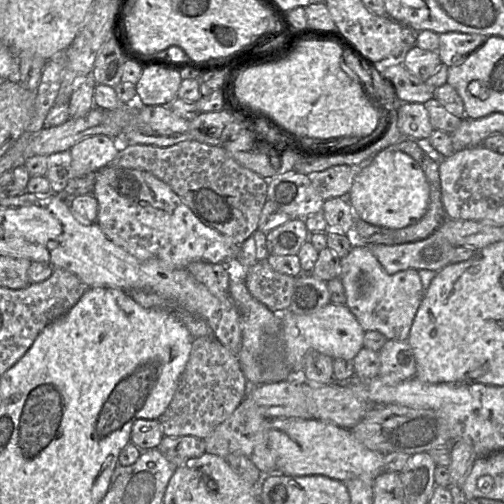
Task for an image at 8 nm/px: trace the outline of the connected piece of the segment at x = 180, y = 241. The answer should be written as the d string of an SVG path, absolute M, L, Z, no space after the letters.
M106 166L95 174L92 195L98 202L96 223L112 242L138 259L157 257L168 266L187 269L191 262L222 263L237 258L240 252L241 244L236 244L231 238L203 224L168 184L150 172Z

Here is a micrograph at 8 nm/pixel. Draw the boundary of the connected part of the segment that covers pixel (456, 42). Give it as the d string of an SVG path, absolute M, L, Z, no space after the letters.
M446 32L439 34L438 55L444 65L455 66L464 62L467 56L478 49L487 39L481 34Z

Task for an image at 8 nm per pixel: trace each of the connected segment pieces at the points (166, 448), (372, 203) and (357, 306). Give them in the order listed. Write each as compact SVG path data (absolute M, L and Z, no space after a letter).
M192 435L163 436L157 449L166 459L177 466L198 458L206 452L204 439Z
M382 150L354 179L349 191L351 206L365 222L402 229L420 221L429 204L429 184L420 165L401 151Z
M367 246L353 247L340 259L340 281L344 287L345 305L365 332L378 331L388 340L406 341L418 307L424 296L418 271L407 269L389 275Z

